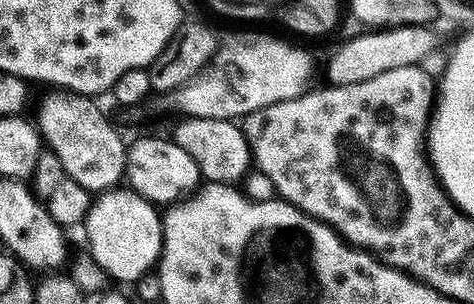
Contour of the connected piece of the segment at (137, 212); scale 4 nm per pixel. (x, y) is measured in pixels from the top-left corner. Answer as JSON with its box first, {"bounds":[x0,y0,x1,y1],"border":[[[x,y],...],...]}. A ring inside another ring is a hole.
{"bounds":[83,187,162,282],"border":[[[118,187],[100,194],[92,202],[83,222],[94,263],[117,281],[136,282],[161,260],[162,220],[158,206],[129,187]]]}

